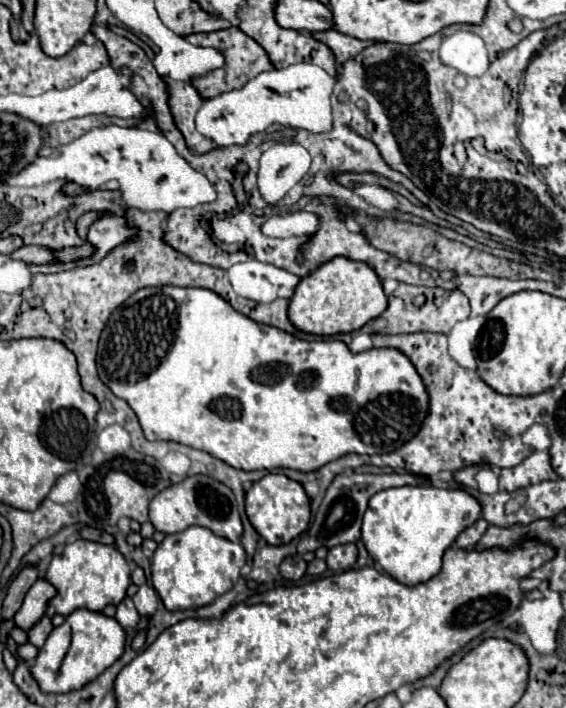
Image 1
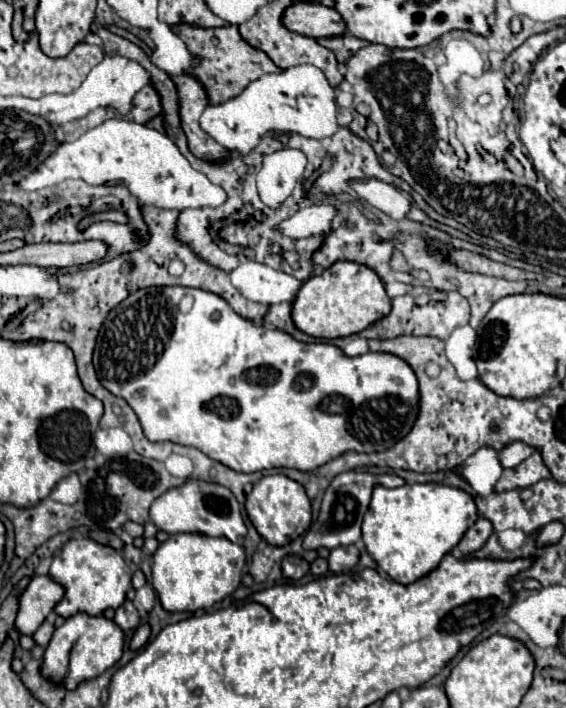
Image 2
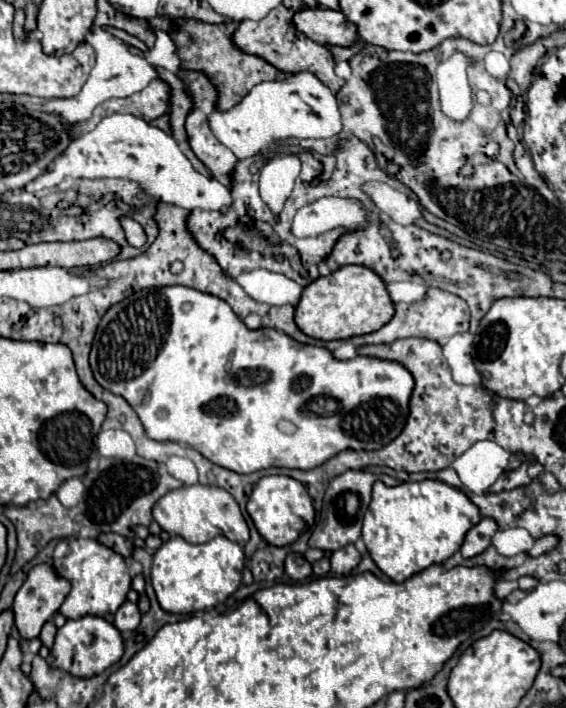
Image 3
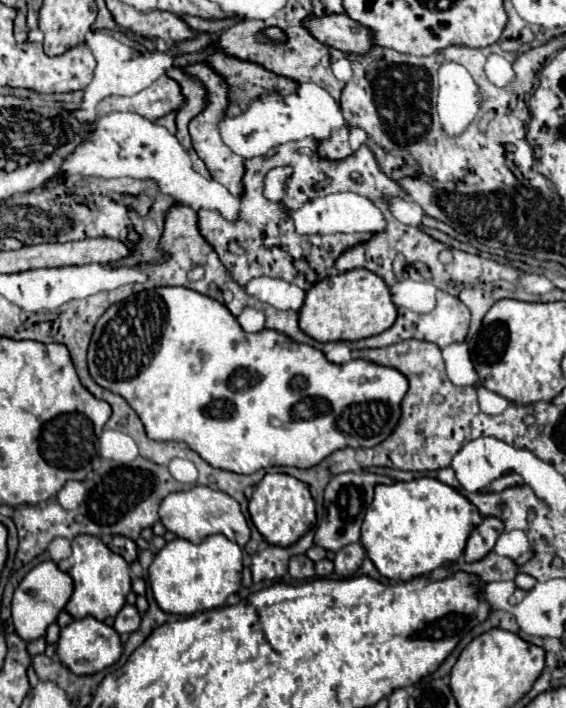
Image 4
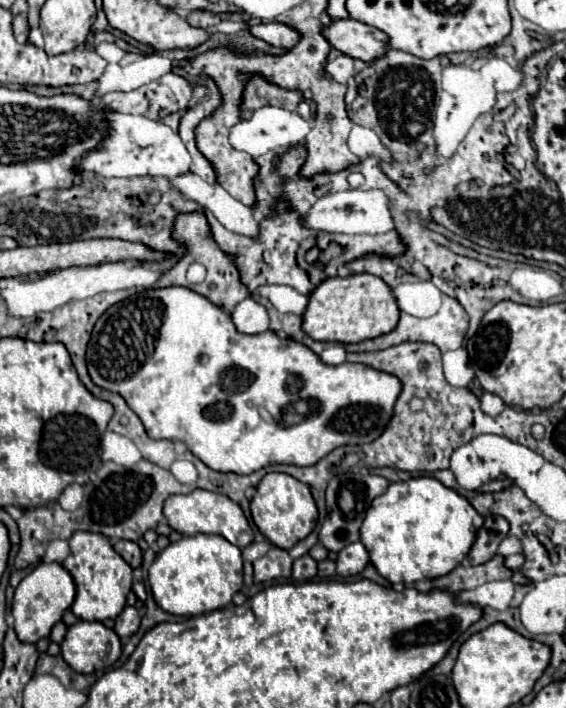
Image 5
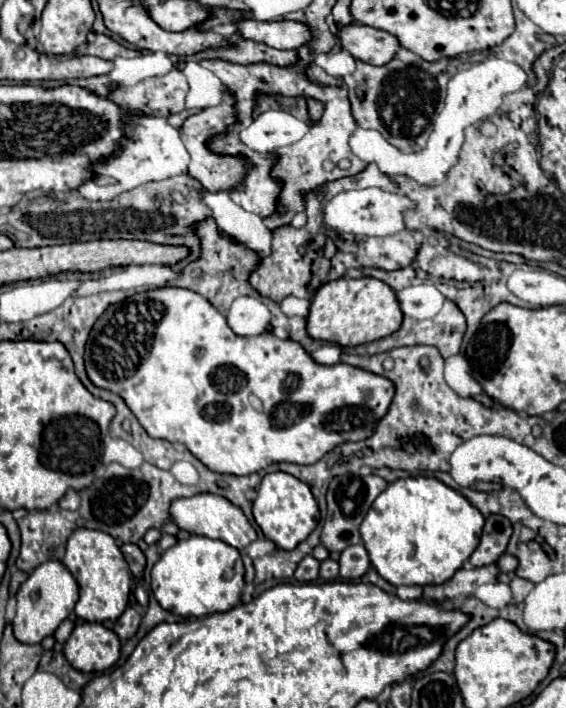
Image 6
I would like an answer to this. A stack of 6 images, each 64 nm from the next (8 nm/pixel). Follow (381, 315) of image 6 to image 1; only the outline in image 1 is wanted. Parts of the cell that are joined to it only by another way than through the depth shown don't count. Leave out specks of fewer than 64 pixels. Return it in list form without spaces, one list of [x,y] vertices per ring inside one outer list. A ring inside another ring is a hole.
[[[338,256],[300,280],[290,300],[288,316],[292,324],[302,332],[334,336],[360,330],[368,320],[380,316],[384,308],[388,308],[388,296],[384,294],[376,272],[364,262],[354,262]]]

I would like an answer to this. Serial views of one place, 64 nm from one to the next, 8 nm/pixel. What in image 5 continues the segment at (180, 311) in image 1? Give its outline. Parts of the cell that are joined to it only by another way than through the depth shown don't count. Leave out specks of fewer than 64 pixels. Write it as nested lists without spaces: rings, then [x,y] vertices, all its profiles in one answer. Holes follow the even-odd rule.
[[[182,286],[144,290],[144,292],[138,292],[130,298],[126,298],[126,300],[110,306],[98,318],[98,322],[94,326],[94,332],[92,332],[92,338],[90,338],[90,344],[88,344],[88,352],[86,352],[86,362],[88,362],[88,372],[90,372],[92,382],[100,388],[106,388],[110,392],[120,394],[126,400],[126,404],[138,414],[138,418],[142,420],[150,438],[154,438],[154,440],[162,440],[162,438],[180,440],[208,468],[212,468],[216,472],[234,472],[234,474],[252,474],[260,468],[266,468],[268,464],[312,466],[338,446],[368,444],[382,434],[386,422],[392,416],[394,402],[400,394],[400,380],[392,374],[378,372],[378,370],[368,368],[364,364],[350,364],[350,362],[344,362],[344,364],[338,364],[338,366],[328,366],[304,344],[294,342],[290,338],[278,338],[272,330],[262,332],[262,334],[254,334],[254,336],[240,334],[234,328],[228,314],[224,314],[208,298],[200,296],[198,292],[192,292],[190,288],[182,288]]]

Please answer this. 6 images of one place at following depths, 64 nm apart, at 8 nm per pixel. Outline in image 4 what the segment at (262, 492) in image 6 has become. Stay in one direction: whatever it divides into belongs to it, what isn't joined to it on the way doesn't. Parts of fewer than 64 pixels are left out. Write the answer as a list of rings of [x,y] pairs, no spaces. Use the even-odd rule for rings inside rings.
[[[266,474],[260,484],[256,484],[248,510],[258,532],[270,544],[282,548],[296,544],[296,540],[300,540],[300,536],[304,536],[304,532],[308,532],[316,522],[316,506],[308,486],[288,474]]]

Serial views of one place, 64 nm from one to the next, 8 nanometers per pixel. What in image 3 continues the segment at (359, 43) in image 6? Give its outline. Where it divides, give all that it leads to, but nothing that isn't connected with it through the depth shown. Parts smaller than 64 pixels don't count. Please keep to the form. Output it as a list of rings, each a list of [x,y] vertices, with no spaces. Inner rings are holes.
[[[302,10],[294,16],[294,26],[312,38],[318,44],[334,44],[342,48],[350,48],[358,42],[356,26],[350,20],[344,20],[342,12],[336,10]]]

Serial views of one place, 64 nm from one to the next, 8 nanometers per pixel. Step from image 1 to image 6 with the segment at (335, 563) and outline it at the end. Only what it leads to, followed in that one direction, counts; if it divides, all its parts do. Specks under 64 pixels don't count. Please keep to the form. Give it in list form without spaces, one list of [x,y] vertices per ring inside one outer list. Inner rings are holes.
[[[362,544],[348,546],[340,556],[340,576],[344,580],[360,580],[370,570],[368,552]]]

